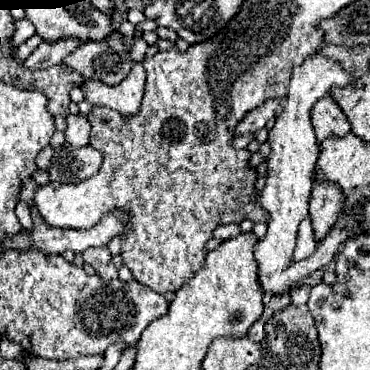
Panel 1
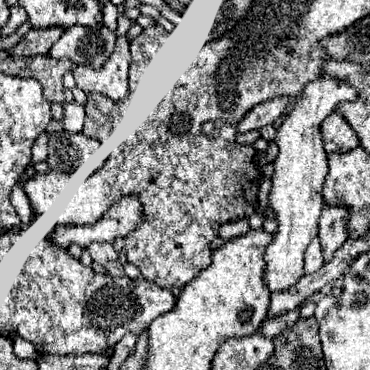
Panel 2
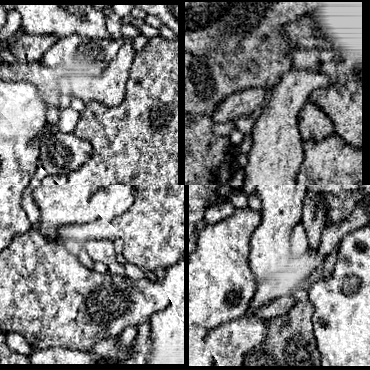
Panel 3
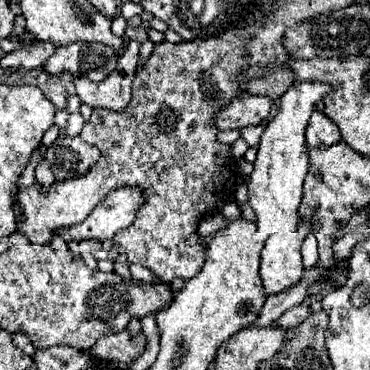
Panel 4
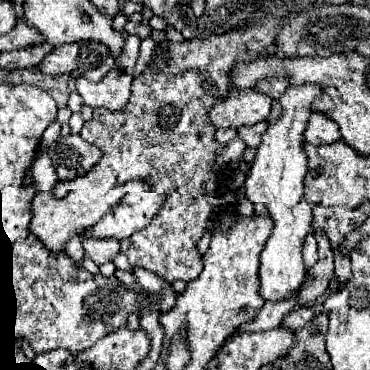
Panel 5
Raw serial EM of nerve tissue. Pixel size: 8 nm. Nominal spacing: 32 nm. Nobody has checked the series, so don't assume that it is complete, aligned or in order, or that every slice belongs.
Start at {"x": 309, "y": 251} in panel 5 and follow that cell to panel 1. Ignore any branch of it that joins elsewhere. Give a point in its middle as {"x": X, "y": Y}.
{"x": 307, "y": 243}

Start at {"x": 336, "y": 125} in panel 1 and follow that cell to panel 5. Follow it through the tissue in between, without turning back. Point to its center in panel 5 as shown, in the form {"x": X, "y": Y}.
{"x": 321, "y": 130}

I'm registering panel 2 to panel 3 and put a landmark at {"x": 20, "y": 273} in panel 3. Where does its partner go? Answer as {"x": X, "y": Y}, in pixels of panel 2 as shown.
{"x": 24, "y": 278}

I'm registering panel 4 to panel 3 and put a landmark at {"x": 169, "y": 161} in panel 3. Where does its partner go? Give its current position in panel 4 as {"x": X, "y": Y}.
{"x": 175, "y": 164}

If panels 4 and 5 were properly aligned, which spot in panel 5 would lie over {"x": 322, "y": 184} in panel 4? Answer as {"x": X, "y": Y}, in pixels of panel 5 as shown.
{"x": 322, "y": 182}

